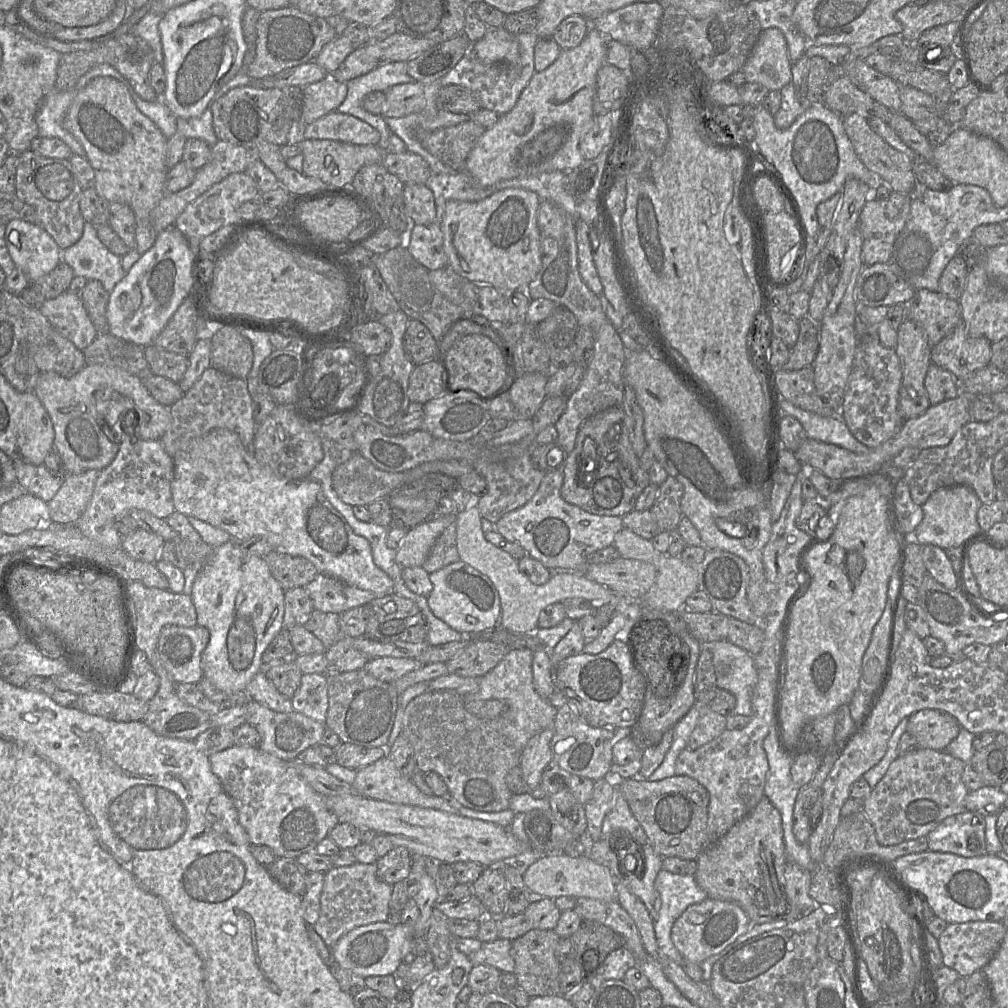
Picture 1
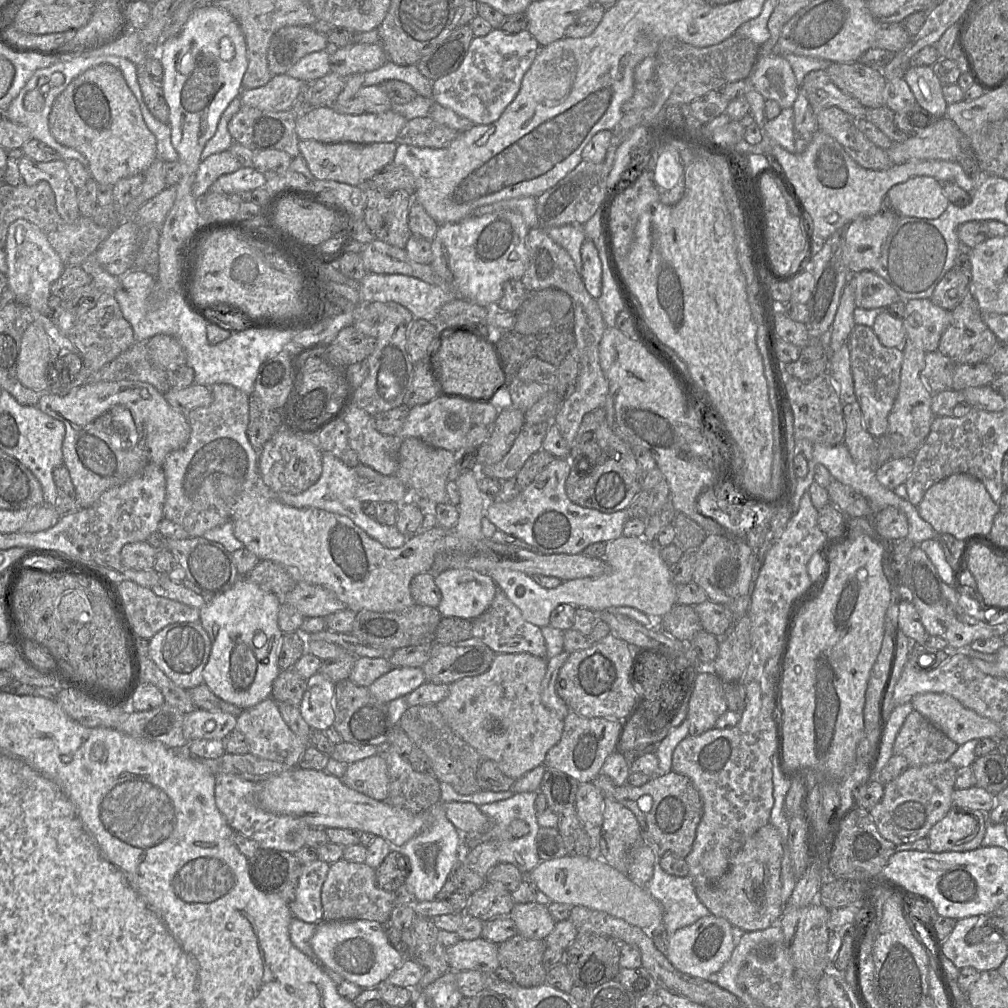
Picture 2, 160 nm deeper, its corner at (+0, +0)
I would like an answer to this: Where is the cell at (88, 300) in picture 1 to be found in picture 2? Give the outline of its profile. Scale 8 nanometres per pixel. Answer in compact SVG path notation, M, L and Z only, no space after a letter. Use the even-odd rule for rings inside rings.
M101 292L96 305L76 318L75 324L67 337L80 351L91 374L117 358L136 342L132 327L124 319L113 292Z

